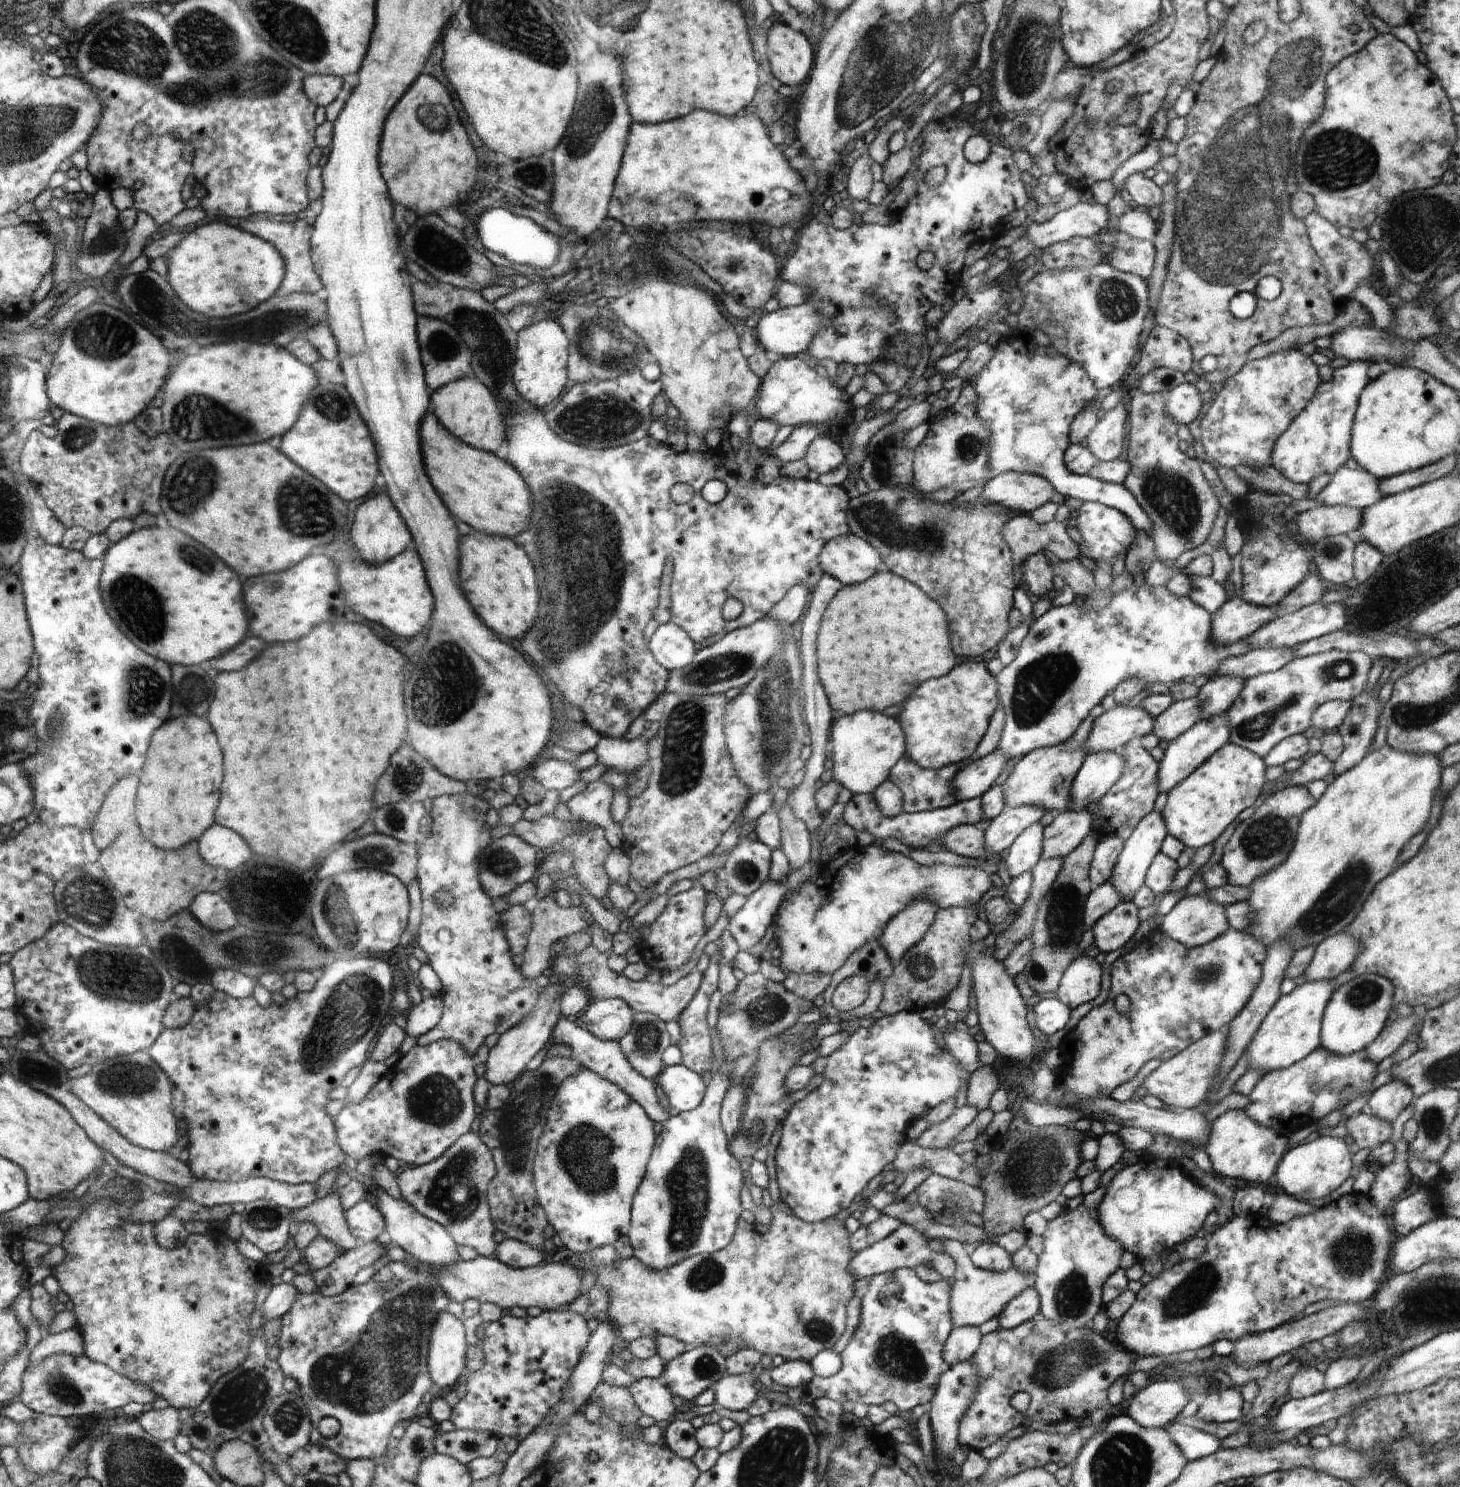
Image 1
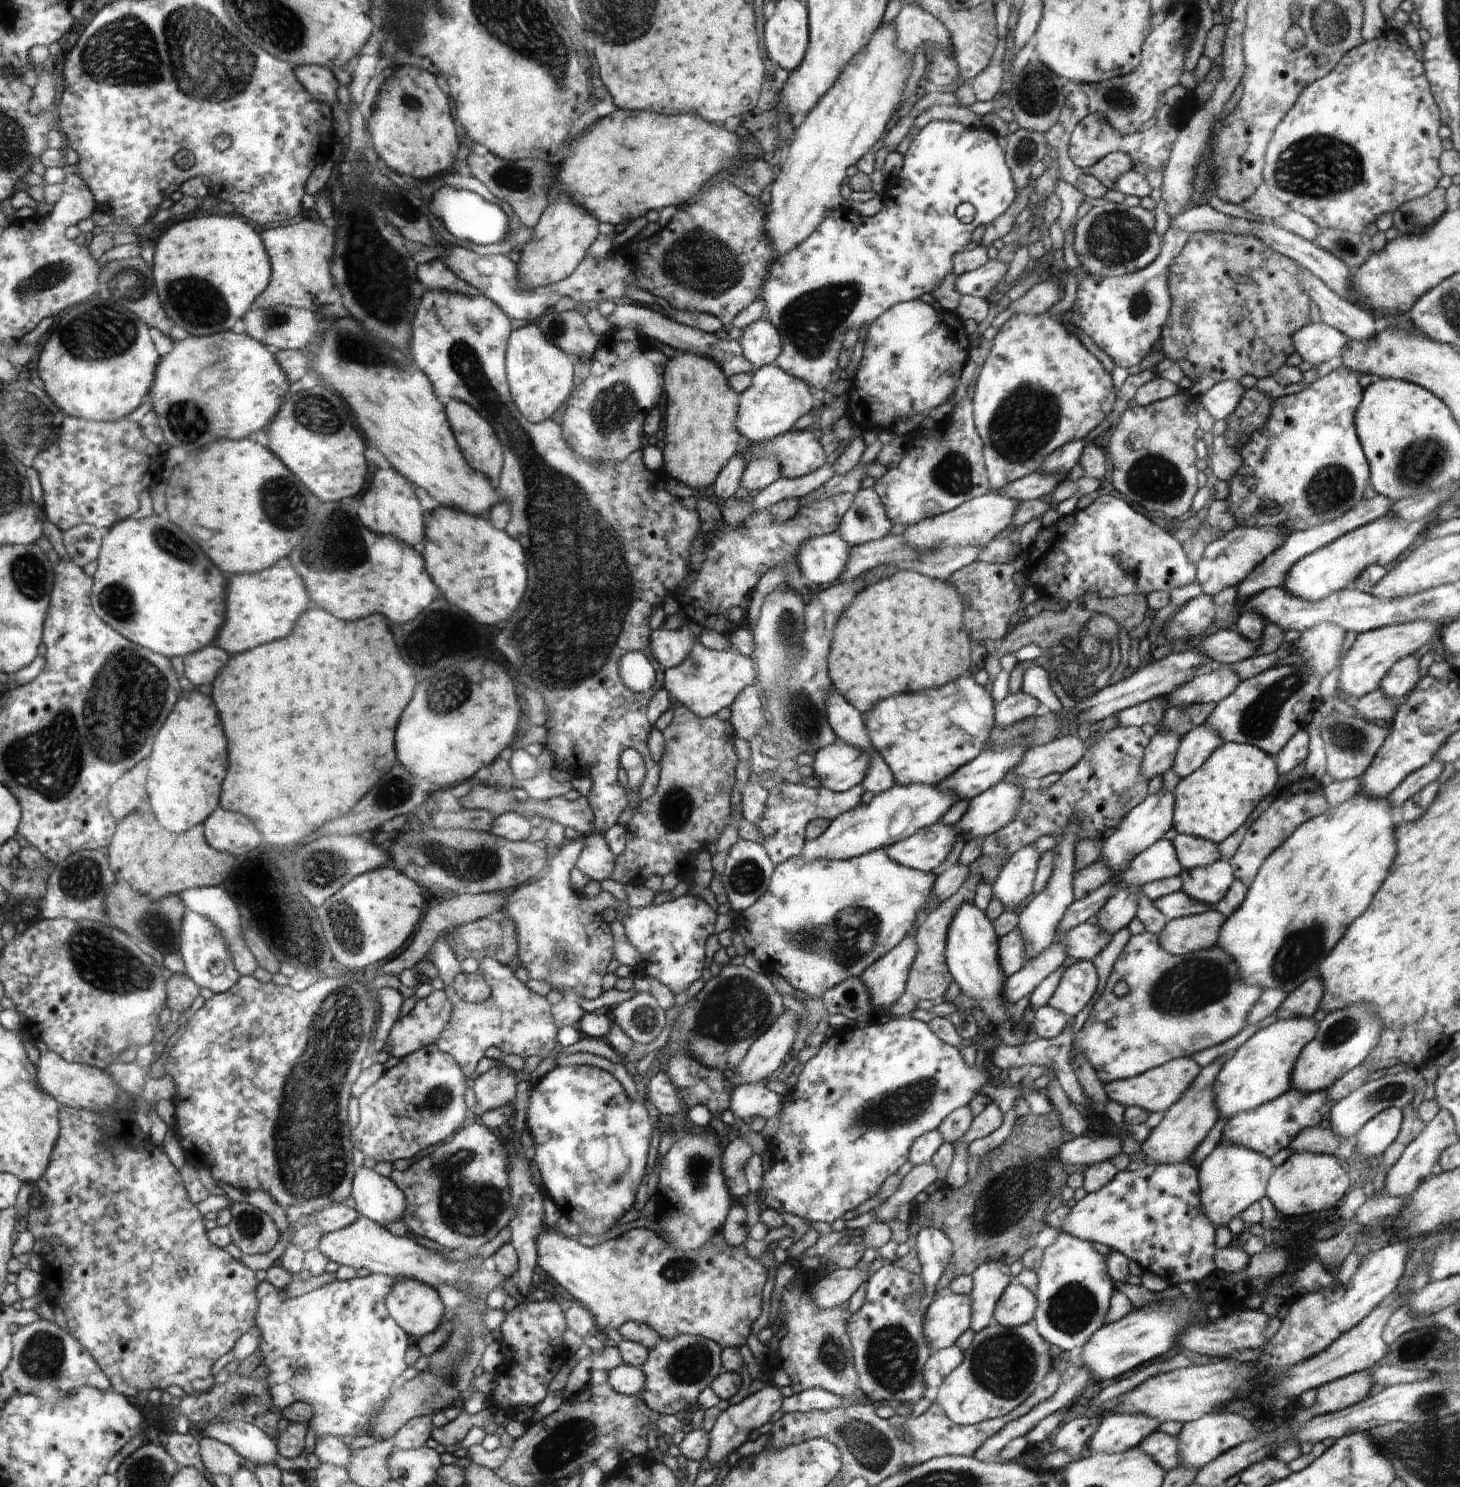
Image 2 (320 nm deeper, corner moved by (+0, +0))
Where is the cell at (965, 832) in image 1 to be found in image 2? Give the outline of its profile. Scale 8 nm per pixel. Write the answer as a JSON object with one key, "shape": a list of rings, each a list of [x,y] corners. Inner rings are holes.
{"shape":[[[934,823],[887,846],[885,853],[897,865],[930,873],[948,859],[956,840],[957,836],[951,825]]]}

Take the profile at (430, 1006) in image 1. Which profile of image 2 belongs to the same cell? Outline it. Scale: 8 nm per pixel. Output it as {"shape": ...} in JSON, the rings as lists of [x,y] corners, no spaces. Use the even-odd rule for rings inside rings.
{"shape":[[[444,989],[435,990],[428,997],[418,999],[410,1014],[399,1017],[390,1029],[389,1037],[384,1041],[382,1050],[396,1058],[408,1057],[423,1046],[434,1045],[441,1033],[447,1028],[453,1016],[453,1004]]]}

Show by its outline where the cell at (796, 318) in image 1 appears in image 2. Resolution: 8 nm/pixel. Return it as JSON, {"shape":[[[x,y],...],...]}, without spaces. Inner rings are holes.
{"shape":[[[764,318],[743,329],[743,334],[738,342],[743,347],[744,358],[752,363],[755,370],[764,365],[774,364],[782,350],[779,331]]]}

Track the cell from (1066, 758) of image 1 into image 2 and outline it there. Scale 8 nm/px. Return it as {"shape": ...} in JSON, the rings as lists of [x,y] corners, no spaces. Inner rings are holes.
{"shape":[[[1008,772],[998,784],[975,796],[960,820],[951,825],[957,840],[984,838],[1006,826],[1015,818],[1023,790],[1011,781]]]}

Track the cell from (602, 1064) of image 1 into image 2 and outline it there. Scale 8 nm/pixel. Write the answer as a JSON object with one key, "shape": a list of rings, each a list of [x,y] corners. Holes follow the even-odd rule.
{"shape":[[[443,931],[428,954],[428,960],[439,970],[439,977],[444,982],[443,989],[453,1004],[451,1022],[435,1045],[441,1051],[451,1054],[459,1063],[460,1070],[468,1076],[474,1074],[476,1064],[482,1060],[486,1048],[490,1046],[500,1048],[504,1054],[519,1054],[525,1059],[534,1054],[539,1054],[543,1059],[553,1055],[560,1045],[556,1040],[559,1028],[554,1022],[551,1004],[546,997],[538,995],[526,983],[518,980],[508,965],[486,958],[481,970],[483,979],[490,987],[490,996],[484,1002],[464,1004],[453,987],[455,976],[462,971],[460,960],[455,957],[455,951],[447,942],[451,932]]]}

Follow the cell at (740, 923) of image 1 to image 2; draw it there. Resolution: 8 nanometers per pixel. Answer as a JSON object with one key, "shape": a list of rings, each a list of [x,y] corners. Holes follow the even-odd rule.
{"shape":[[[899,785],[875,795],[870,802],[840,813],[816,840],[806,840],[801,856],[809,858],[851,859],[904,840],[938,819],[954,804],[953,796],[935,785]]]}

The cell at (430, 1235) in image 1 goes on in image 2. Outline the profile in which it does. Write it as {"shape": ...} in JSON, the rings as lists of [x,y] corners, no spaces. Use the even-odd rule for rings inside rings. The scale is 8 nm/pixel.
{"shape":[[[366,1166],[356,1170],[352,1198],[360,1217],[371,1218],[380,1225],[398,1220],[406,1208],[405,1196],[392,1179]]]}

